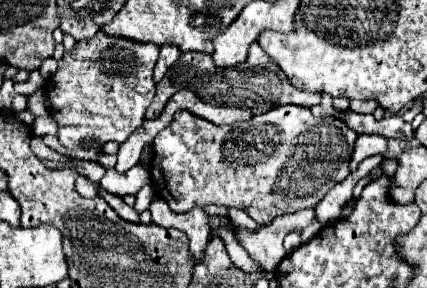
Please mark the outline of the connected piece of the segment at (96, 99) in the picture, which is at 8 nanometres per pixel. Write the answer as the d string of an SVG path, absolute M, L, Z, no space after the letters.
M97 32L89 40L75 44L73 52L63 54L57 74L47 84L51 116L57 120L57 138L67 148L79 148L85 136L95 136L103 146L109 140L125 142L143 124L147 106L155 96L153 66L159 48L155 44L131 44Z

